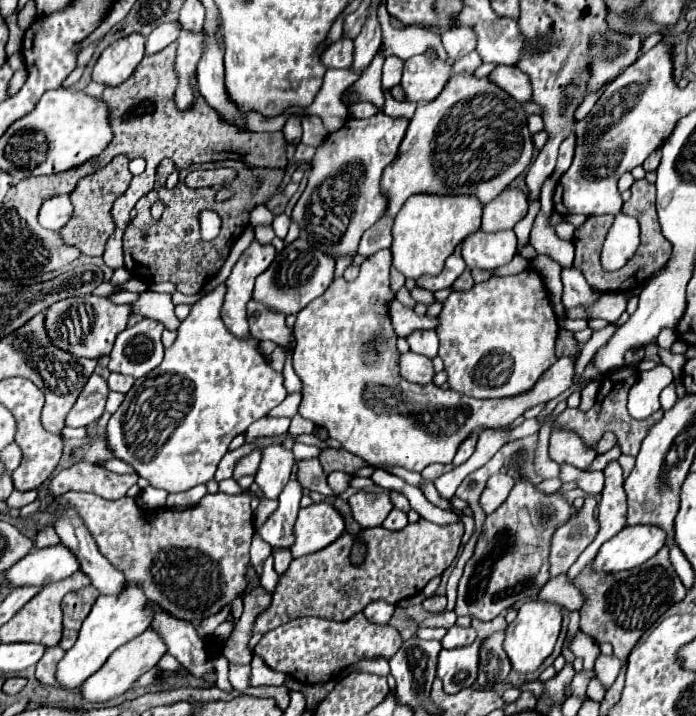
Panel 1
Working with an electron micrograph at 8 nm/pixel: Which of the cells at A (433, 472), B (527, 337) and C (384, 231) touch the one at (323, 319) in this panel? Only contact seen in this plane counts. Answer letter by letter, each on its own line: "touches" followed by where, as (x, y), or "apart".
A: touches (436, 463)
B: touches (503, 397)
C: touches (378, 250)

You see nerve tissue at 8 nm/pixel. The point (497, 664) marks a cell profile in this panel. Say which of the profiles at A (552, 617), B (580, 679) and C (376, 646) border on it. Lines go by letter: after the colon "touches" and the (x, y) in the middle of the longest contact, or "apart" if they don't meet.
A: touches (506, 651)
B: apart
C: apart

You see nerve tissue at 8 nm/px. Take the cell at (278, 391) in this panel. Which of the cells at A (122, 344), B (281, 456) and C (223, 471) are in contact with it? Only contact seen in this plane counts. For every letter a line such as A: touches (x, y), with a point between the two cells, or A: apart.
A: touches (153, 368)
B: apart
C: touches (218, 464)

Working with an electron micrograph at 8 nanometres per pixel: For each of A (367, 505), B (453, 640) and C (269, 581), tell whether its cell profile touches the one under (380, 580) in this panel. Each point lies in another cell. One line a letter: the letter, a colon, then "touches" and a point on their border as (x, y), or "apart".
A: touches (373, 527)
B: apart
C: touches (276, 586)

